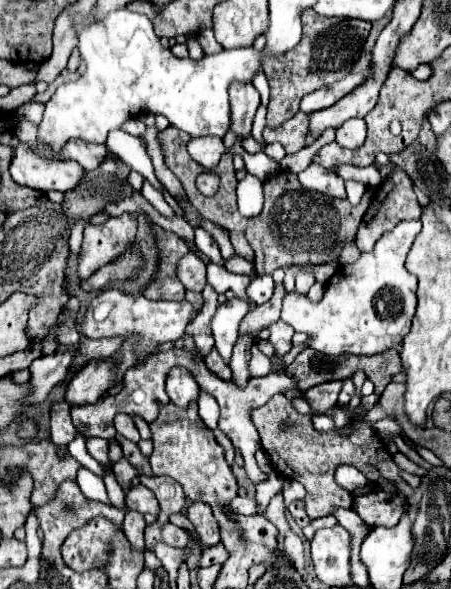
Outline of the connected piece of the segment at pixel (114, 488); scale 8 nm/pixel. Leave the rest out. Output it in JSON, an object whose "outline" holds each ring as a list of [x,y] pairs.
{"outline":[[[106,468],[106,478],[104,478],[104,484],[106,484],[106,490],[108,490],[108,498],[110,498],[110,504],[114,504],[116,508],[120,508],[120,510],[124,510],[127,513],[128,508],[124,506],[124,500],[122,500],[122,488],[120,488],[120,484],[114,480],[114,476],[110,476],[110,468]]]}

